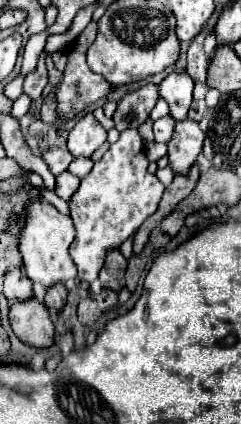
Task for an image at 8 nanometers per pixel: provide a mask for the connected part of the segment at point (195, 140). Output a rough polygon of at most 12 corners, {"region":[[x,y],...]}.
{"region":[[188,118],[168,142],[174,172],[182,174],[202,152],[204,132]]}

